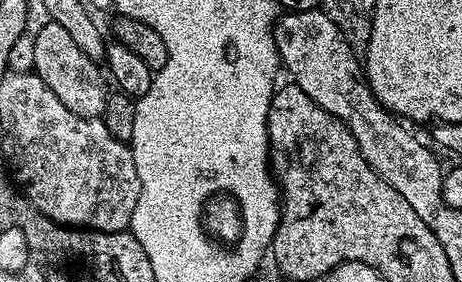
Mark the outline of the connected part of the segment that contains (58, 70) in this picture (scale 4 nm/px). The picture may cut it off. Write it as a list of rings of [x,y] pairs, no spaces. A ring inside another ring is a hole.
[[[46,21],[44,25],[33,34],[35,40],[33,70],[43,80],[43,84],[47,84],[47,88],[51,88],[51,92],[55,92],[55,96],[59,96],[59,100],[63,100],[63,104],[71,108],[71,112],[84,118],[100,118],[107,97],[107,89],[105,90],[107,78],[102,67],[91,61],[87,52],[83,52],[75,44],[74,38],[67,33],[67,28],[50,21]]]

